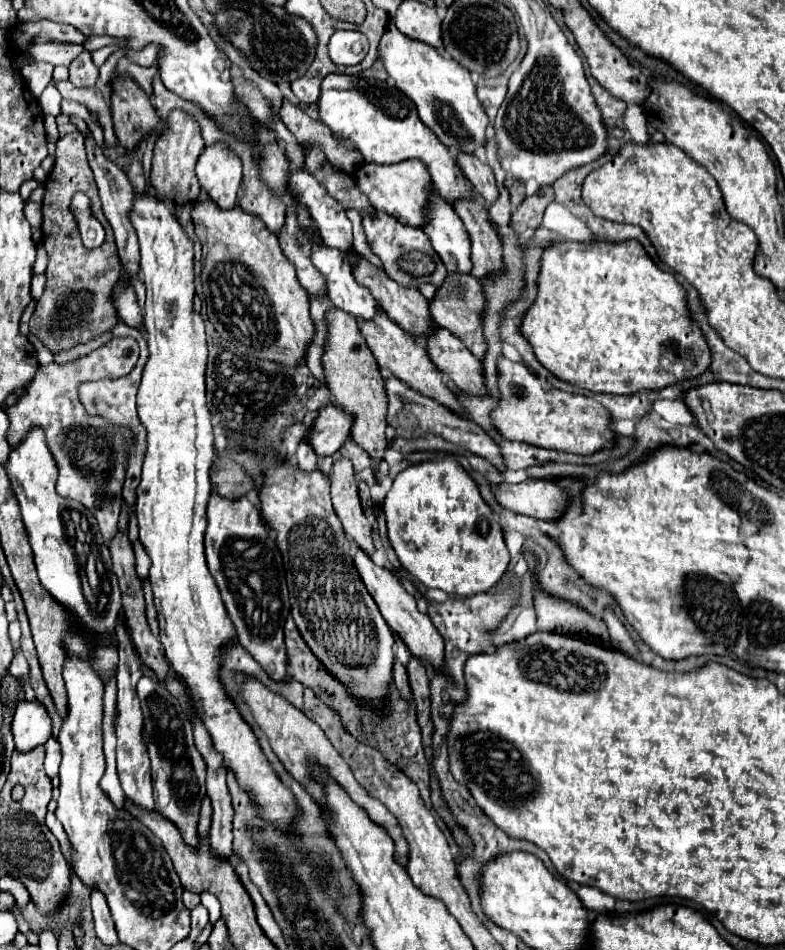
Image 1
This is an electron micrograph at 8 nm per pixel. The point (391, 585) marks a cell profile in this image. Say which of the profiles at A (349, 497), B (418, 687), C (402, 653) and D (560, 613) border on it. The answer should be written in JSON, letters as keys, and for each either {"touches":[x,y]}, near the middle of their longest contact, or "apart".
{"A":{"touches":[362,549]},"B":{"touches":[418,657]},"C":{"touches":[403,641]},"D":"apart"}

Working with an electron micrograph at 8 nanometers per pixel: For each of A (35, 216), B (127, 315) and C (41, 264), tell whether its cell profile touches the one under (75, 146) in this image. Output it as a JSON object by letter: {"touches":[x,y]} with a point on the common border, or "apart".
{"A":{"touches":[42,216]},"B":{"touches":[114,305]},"C":{"touches":[48,256]}}

